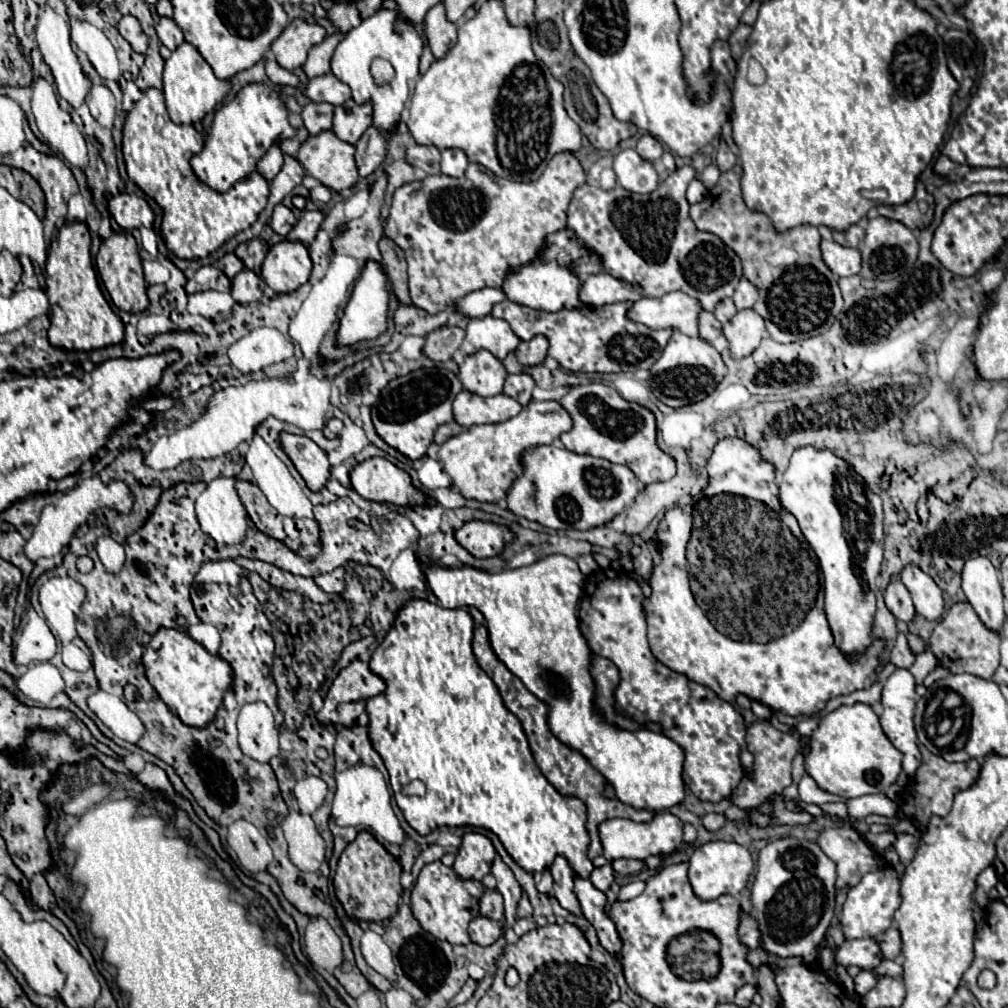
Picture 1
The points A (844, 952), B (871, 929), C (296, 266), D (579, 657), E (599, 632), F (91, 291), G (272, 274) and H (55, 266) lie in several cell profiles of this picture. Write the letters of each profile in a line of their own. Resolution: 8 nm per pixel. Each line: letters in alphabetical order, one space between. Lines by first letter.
A
B
C G
D
E
F H

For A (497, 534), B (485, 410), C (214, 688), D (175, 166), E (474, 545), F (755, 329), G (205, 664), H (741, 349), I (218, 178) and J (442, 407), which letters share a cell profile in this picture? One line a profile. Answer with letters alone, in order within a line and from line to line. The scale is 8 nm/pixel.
A E
B
C G
D
F H
I
J

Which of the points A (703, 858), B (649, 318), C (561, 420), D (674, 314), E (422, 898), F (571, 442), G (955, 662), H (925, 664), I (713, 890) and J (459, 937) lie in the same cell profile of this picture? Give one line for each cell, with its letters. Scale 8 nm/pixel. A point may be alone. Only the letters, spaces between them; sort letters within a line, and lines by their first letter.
A I
B D
C
E J
F
G
H

